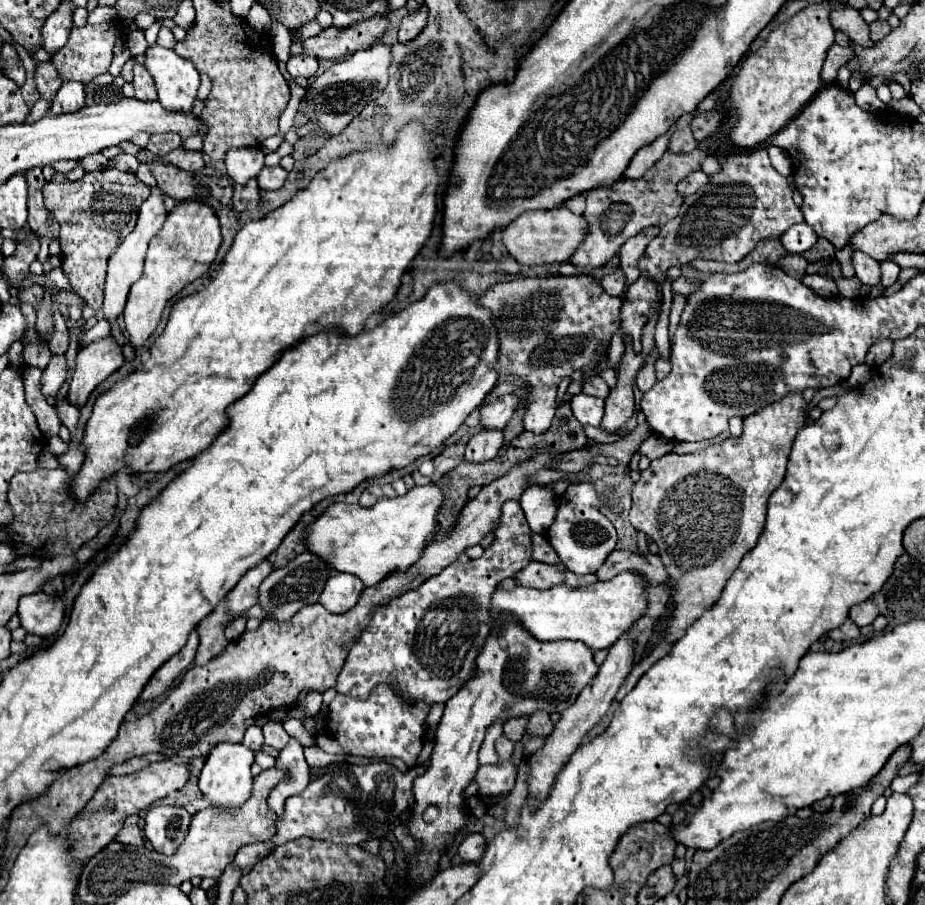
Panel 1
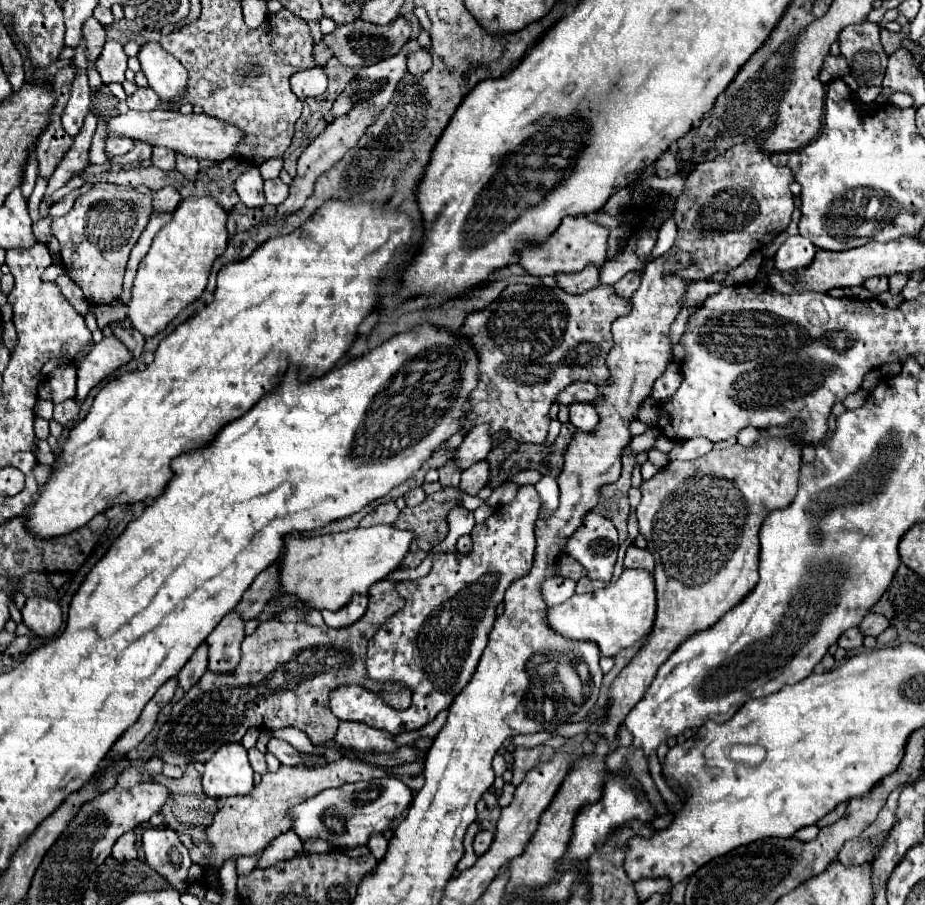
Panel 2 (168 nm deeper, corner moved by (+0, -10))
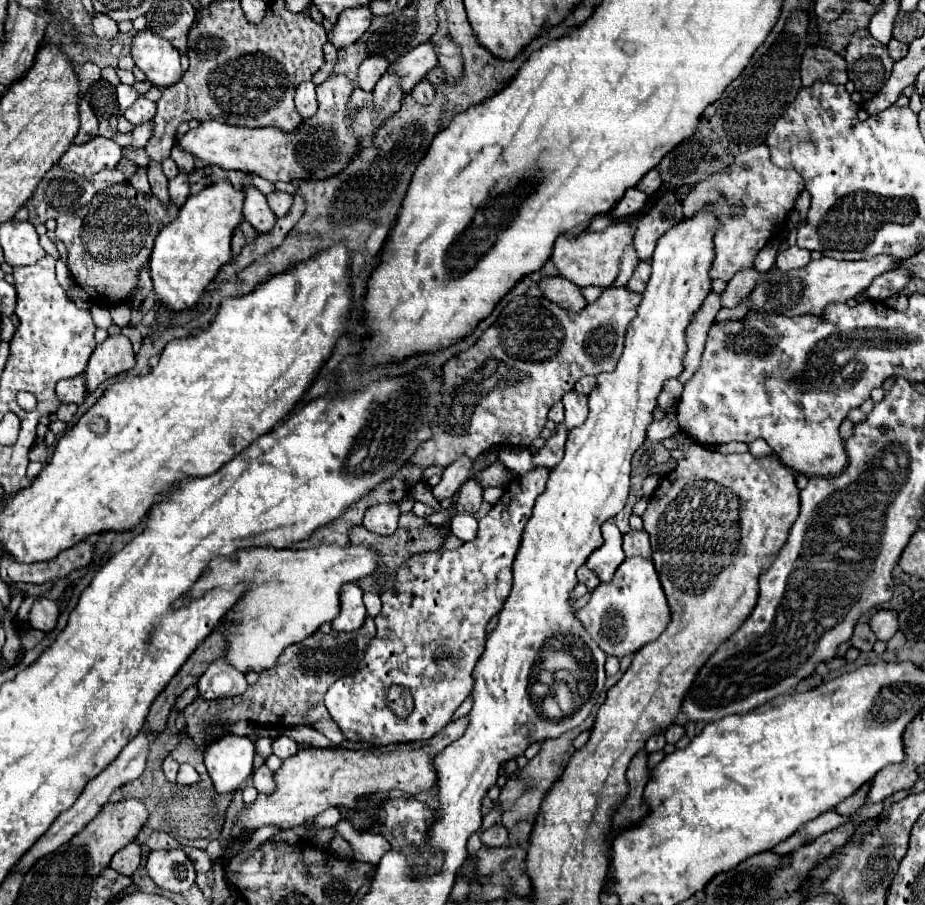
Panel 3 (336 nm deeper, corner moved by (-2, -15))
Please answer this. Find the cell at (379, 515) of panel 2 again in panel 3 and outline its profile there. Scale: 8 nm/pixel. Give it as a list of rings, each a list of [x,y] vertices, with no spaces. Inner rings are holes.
[[[376,504],[372,508],[366,510],[364,514],[364,526],[370,532],[376,534],[392,534],[398,526],[398,518],[400,518],[400,510],[398,504]]]

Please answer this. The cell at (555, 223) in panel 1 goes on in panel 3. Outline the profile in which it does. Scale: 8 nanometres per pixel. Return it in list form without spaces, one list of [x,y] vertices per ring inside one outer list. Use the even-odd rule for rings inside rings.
[[[614,222],[602,232],[586,232],[574,240],[560,236],[556,242],[556,250],[552,254],[552,262],[560,270],[560,276],[574,282],[576,286],[608,288],[616,282],[620,274],[620,260],[626,248],[632,244],[632,238],[634,238],[634,230],[628,222]]]

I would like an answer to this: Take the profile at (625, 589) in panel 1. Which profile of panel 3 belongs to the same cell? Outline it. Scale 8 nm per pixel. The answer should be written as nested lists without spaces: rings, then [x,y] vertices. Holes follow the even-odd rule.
[[[626,558],[610,582],[602,582],[590,596],[590,602],[576,612],[586,632],[610,656],[626,656],[654,642],[670,624],[670,608],[652,560]]]

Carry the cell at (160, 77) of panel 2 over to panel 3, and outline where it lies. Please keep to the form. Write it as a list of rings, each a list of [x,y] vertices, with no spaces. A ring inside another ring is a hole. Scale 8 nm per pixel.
[[[148,28],[140,30],[134,36],[130,54],[136,66],[158,88],[168,88],[176,84],[182,76],[178,50],[168,40],[164,40],[162,36],[156,36]]]

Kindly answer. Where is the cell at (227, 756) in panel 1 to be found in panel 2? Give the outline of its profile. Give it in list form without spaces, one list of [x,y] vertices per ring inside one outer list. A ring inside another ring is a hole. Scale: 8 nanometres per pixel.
[[[240,743],[222,745],[212,759],[204,763],[202,789],[212,799],[250,795],[254,789],[254,771],[248,763],[246,749]]]

